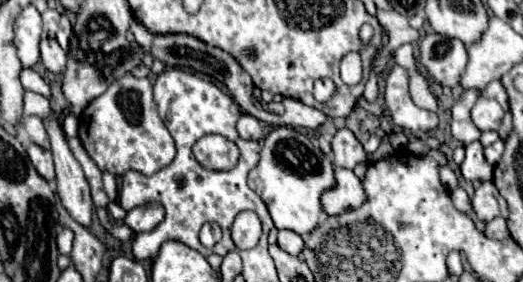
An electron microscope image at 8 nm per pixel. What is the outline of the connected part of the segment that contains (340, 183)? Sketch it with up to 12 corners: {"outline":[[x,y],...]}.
{"outline":[[334,168],[336,184],[324,192],[324,214],[342,214],[364,202],[352,170]]}

